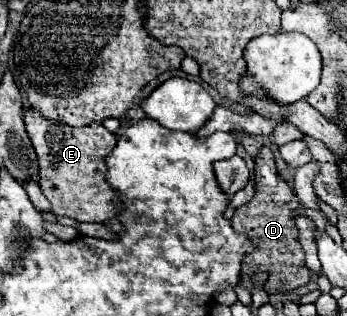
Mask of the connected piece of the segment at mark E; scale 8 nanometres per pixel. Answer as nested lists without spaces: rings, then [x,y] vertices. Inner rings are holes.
[[[31,108],[25,112],[25,126],[39,158],[39,186],[51,202],[51,212],[77,222],[107,222],[115,218],[119,202],[115,190],[105,180],[105,156],[115,148],[117,136],[103,124],[71,128],[47,118],[43,120]]]

